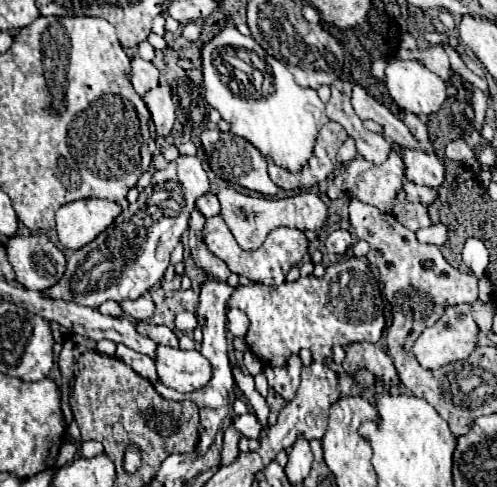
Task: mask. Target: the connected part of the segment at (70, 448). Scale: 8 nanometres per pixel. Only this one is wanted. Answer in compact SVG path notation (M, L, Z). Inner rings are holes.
M64 443L62 445L62 449L60 449L60 455L58 455L58 459L56 459L56 465L58 467L62 467L62 465L66 465L66 463L70 463L72 459L74 459L74 455L76 455L76 445L74 443Z

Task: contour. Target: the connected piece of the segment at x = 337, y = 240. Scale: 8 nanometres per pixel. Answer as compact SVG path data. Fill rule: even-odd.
M338 229L338 231L334 231L334 233L328 235L328 239L326 239L326 249L328 249L330 253L346 253L346 249L348 249L352 243L354 243L354 239L352 239L350 231Z

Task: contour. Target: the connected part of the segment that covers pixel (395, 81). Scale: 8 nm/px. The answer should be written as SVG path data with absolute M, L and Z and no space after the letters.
M390 59L384 85L398 107L416 115L430 115L446 101L444 81L418 61Z

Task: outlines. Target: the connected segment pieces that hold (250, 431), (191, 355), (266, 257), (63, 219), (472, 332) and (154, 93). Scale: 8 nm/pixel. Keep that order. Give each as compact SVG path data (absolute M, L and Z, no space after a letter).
M246 413L246 415L236 417L234 427L248 439L258 439L258 435L262 431L262 425L260 425L260 421L258 421L258 417L254 413Z
M158 347L156 371L164 385L190 393L202 389L212 379L212 365L200 351L182 351L172 347Z
M220 215L210 217L206 221L204 227L204 243L208 245L208 249L218 255L232 273L236 275L244 275L254 283L264 283L264 285L282 285L286 273L290 271L290 267L298 265L302 261L302 257L308 254L309 241L306 235L300 229L290 229L290 227L278 227L274 231L268 233L266 243L262 247L258 247L256 251L242 251L240 245L236 243L234 235L230 233L230 229L226 227L224 219Z
M80 199L56 211L56 233L64 247L80 249L96 239L122 213L120 205L108 199Z
M464 303L464 305L454 305L454 307L448 307L442 315L442 319L426 329L414 343L412 347L412 353L416 357L416 361L424 367L424 369L440 369L444 367L446 363L452 363L452 361L462 361L462 359L468 359L468 355L478 347L478 325L476 321L472 319L472 313L470 313L470 307Z
M166 83L150 89L146 95L144 95L144 101L150 109L150 115L152 115L152 121L156 125L156 133L160 137L168 137L170 135L170 129L174 125L174 103L172 103L172 93L170 93L170 87Z

